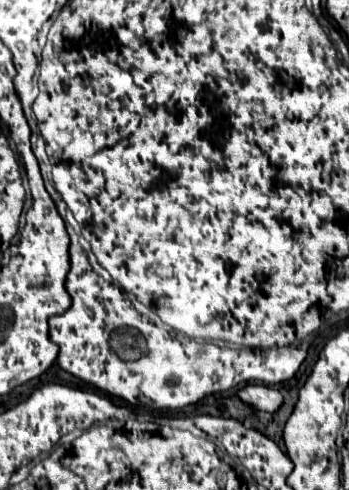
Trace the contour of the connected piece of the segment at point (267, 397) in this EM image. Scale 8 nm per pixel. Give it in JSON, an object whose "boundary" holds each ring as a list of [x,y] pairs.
{"boundary":[[[254,383],[246,385],[244,389],[240,389],[238,395],[246,405],[258,411],[266,411],[266,413],[276,413],[284,403],[282,393],[266,385],[254,385]]]}

